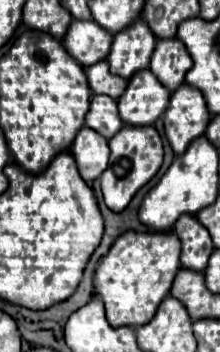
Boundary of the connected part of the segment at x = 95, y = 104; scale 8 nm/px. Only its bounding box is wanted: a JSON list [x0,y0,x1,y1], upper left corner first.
[86,96,124,140]

